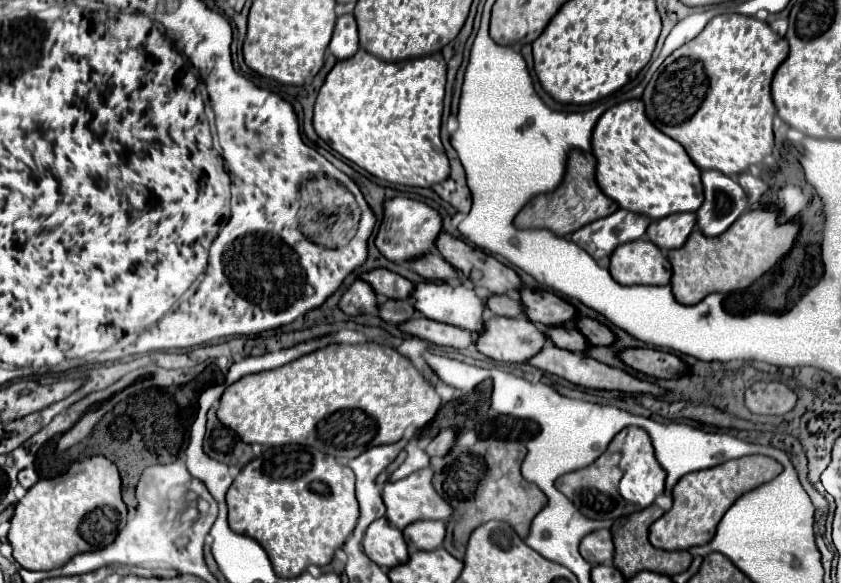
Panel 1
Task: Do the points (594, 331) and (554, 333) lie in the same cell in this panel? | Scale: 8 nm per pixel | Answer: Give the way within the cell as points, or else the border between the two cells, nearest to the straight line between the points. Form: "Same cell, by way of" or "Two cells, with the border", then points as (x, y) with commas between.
Two cells, with the border (574, 325), (578, 326), (578, 329), (581, 330), (581, 332), (585, 335), (585, 338), (587, 338), (587, 340), (589, 341), (589, 344), (592, 345)

